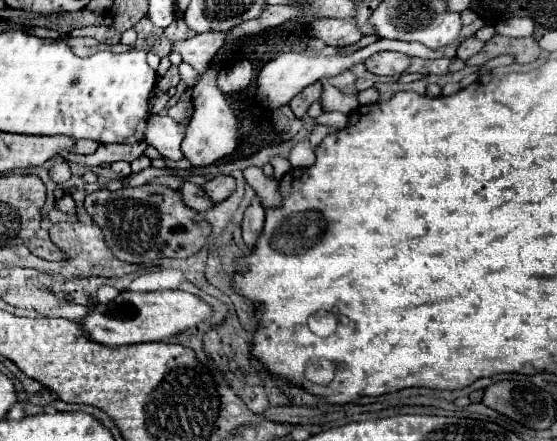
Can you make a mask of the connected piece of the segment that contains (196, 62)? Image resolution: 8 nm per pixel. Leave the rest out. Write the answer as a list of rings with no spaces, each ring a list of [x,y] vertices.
[[[208,31],[208,33],[200,33],[188,41],[178,41],[174,43],[174,51],[178,51],[182,55],[182,59],[190,64],[197,73],[195,85],[202,78],[208,69],[208,63],[212,61],[212,57],[218,53],[218,49],[226,43],[228,33],[226,31]]]

